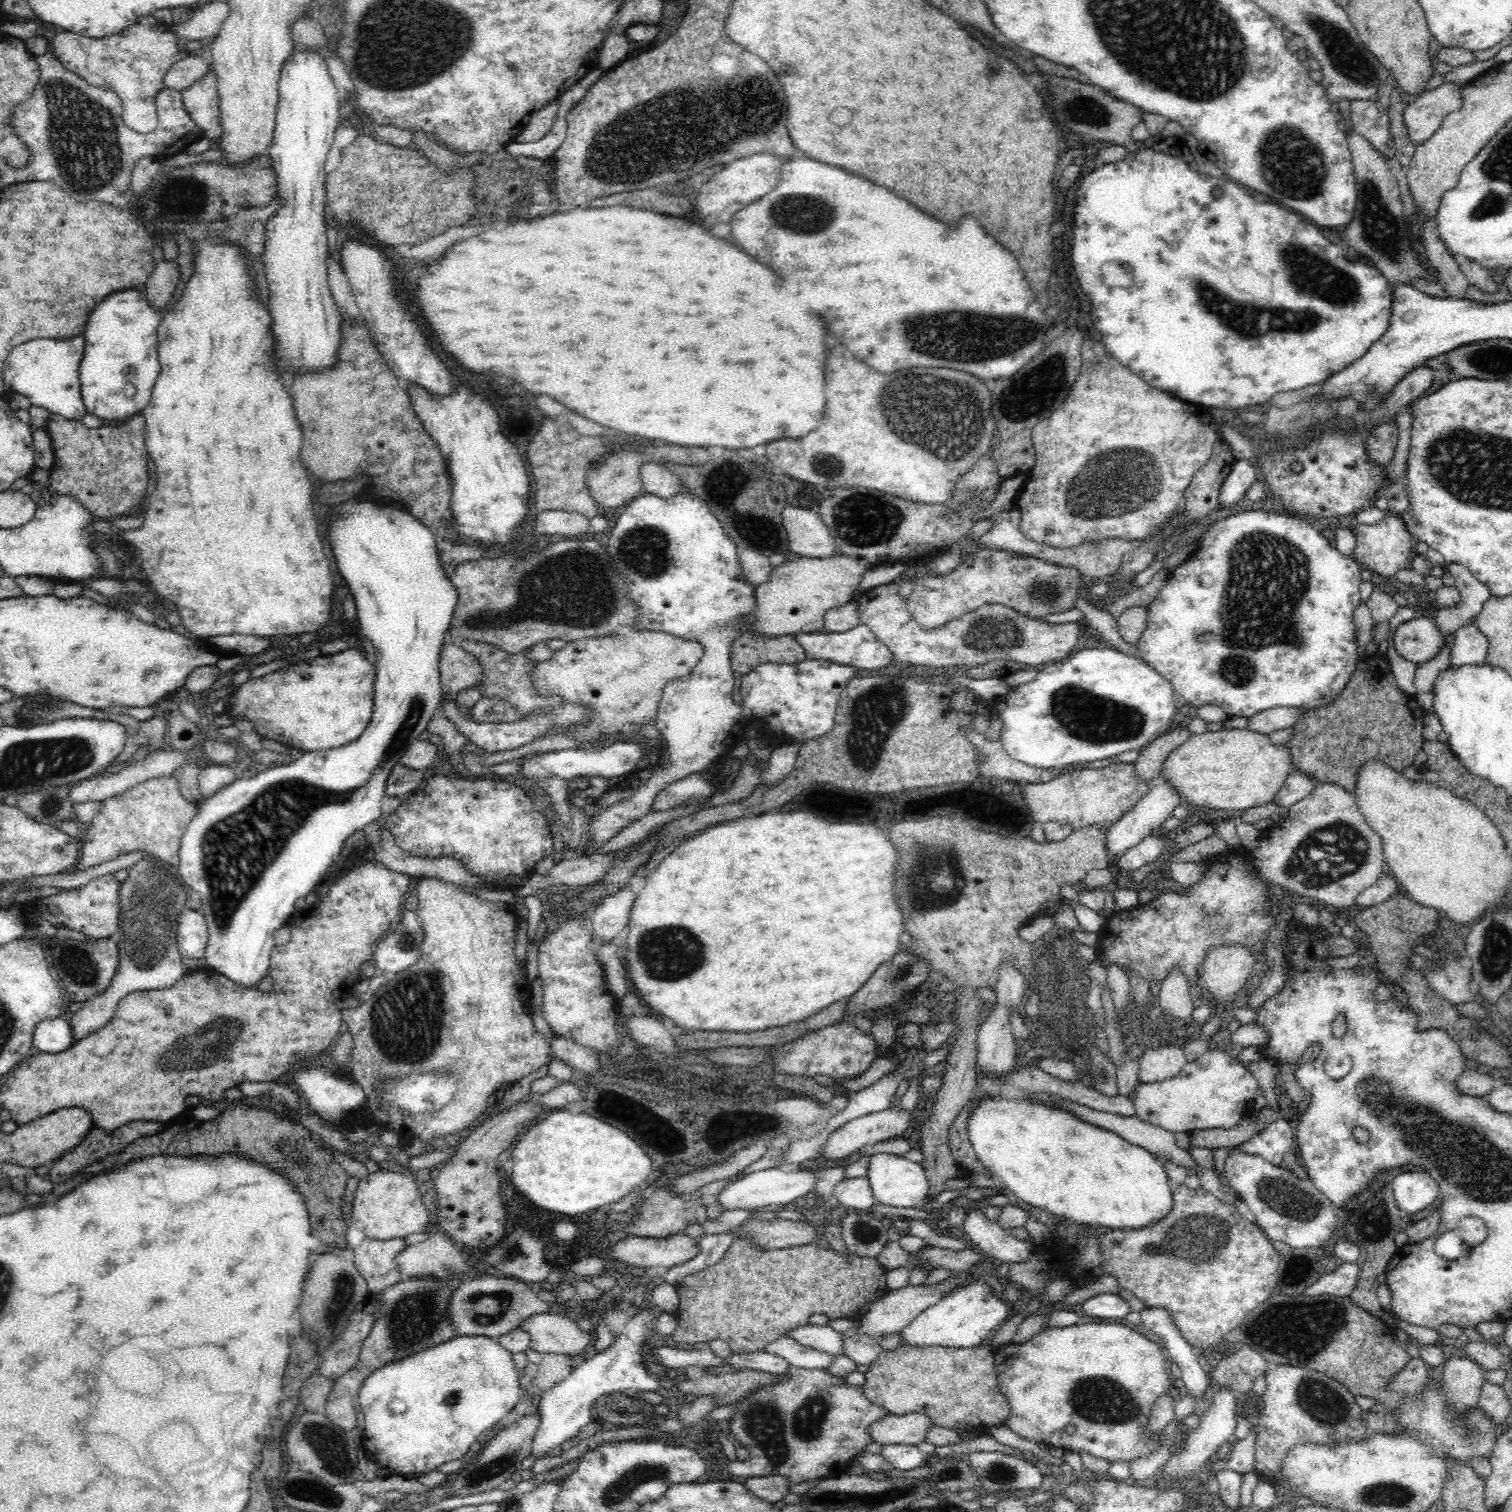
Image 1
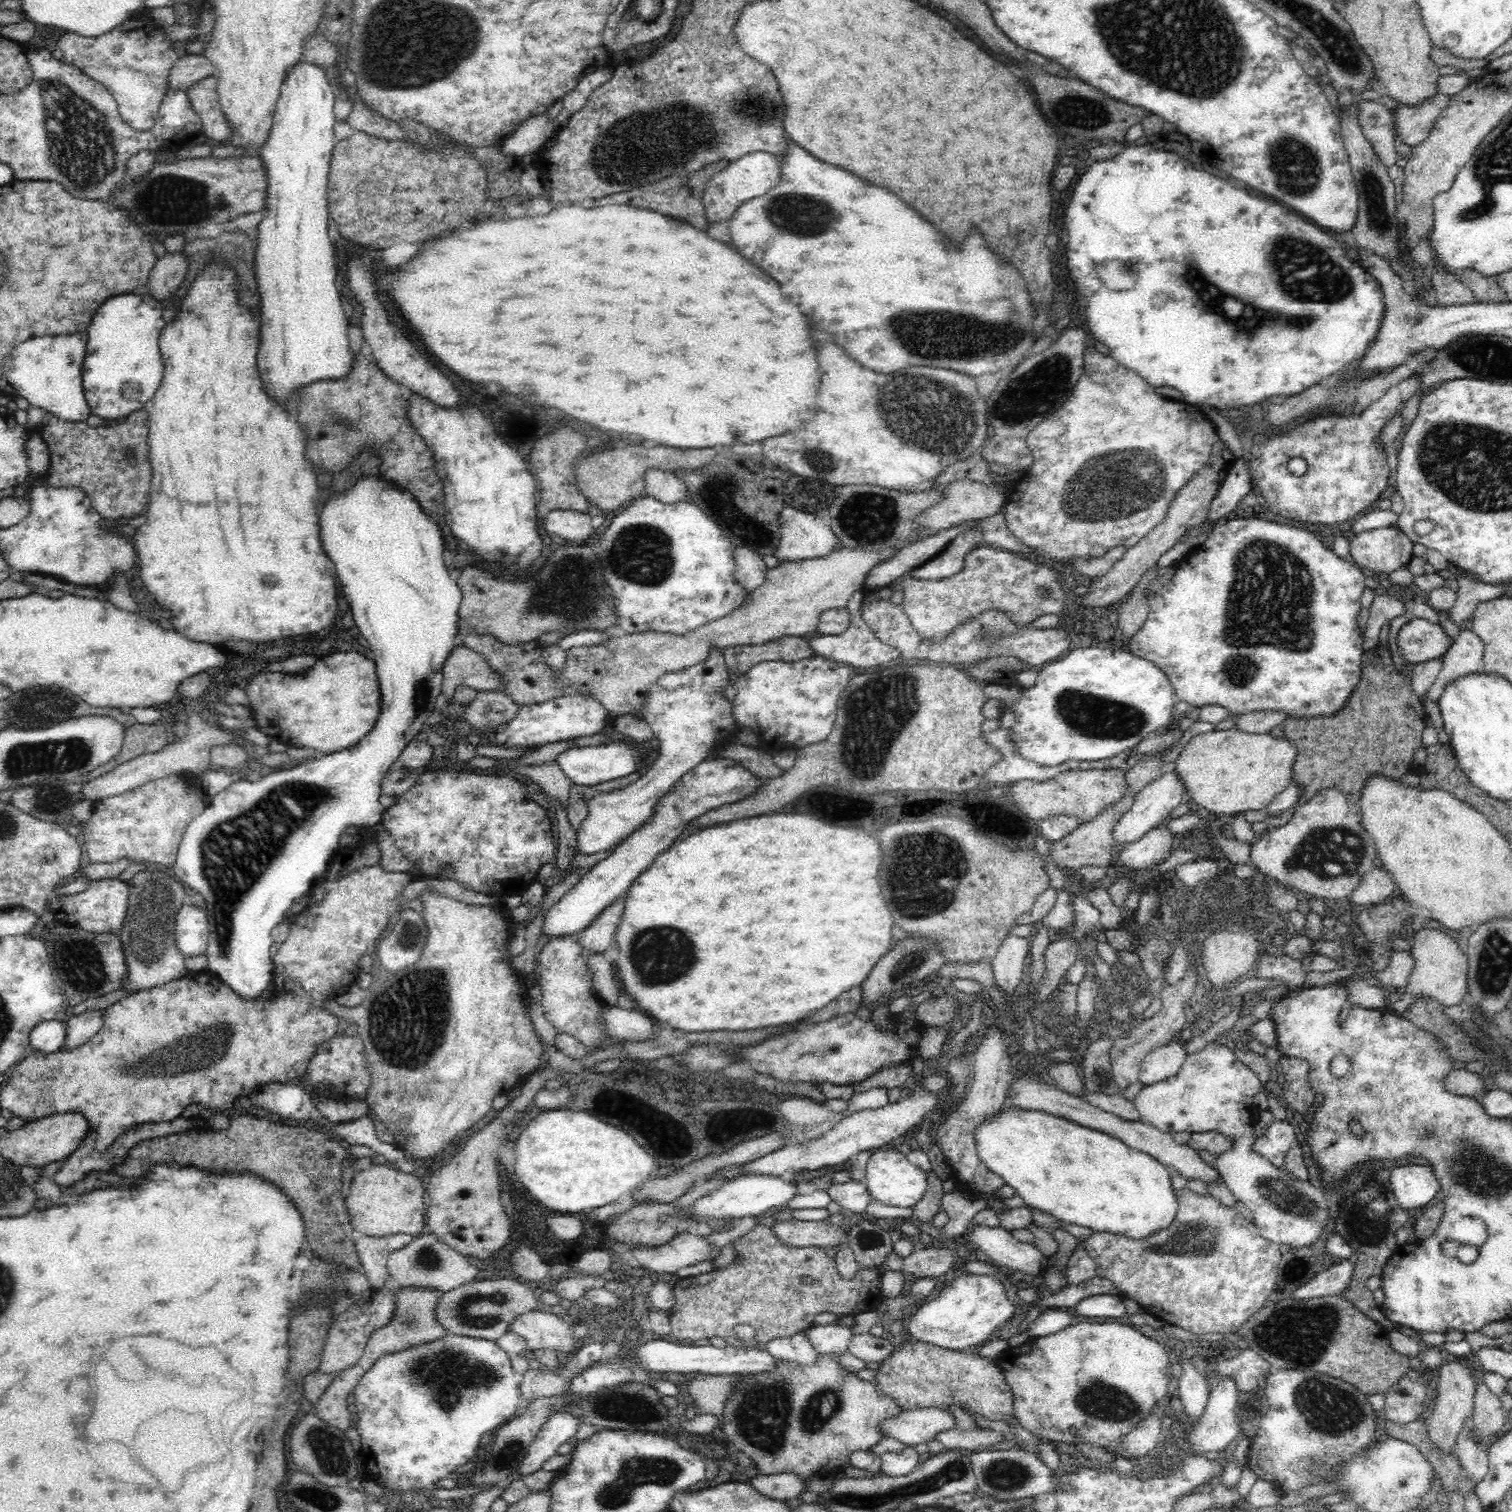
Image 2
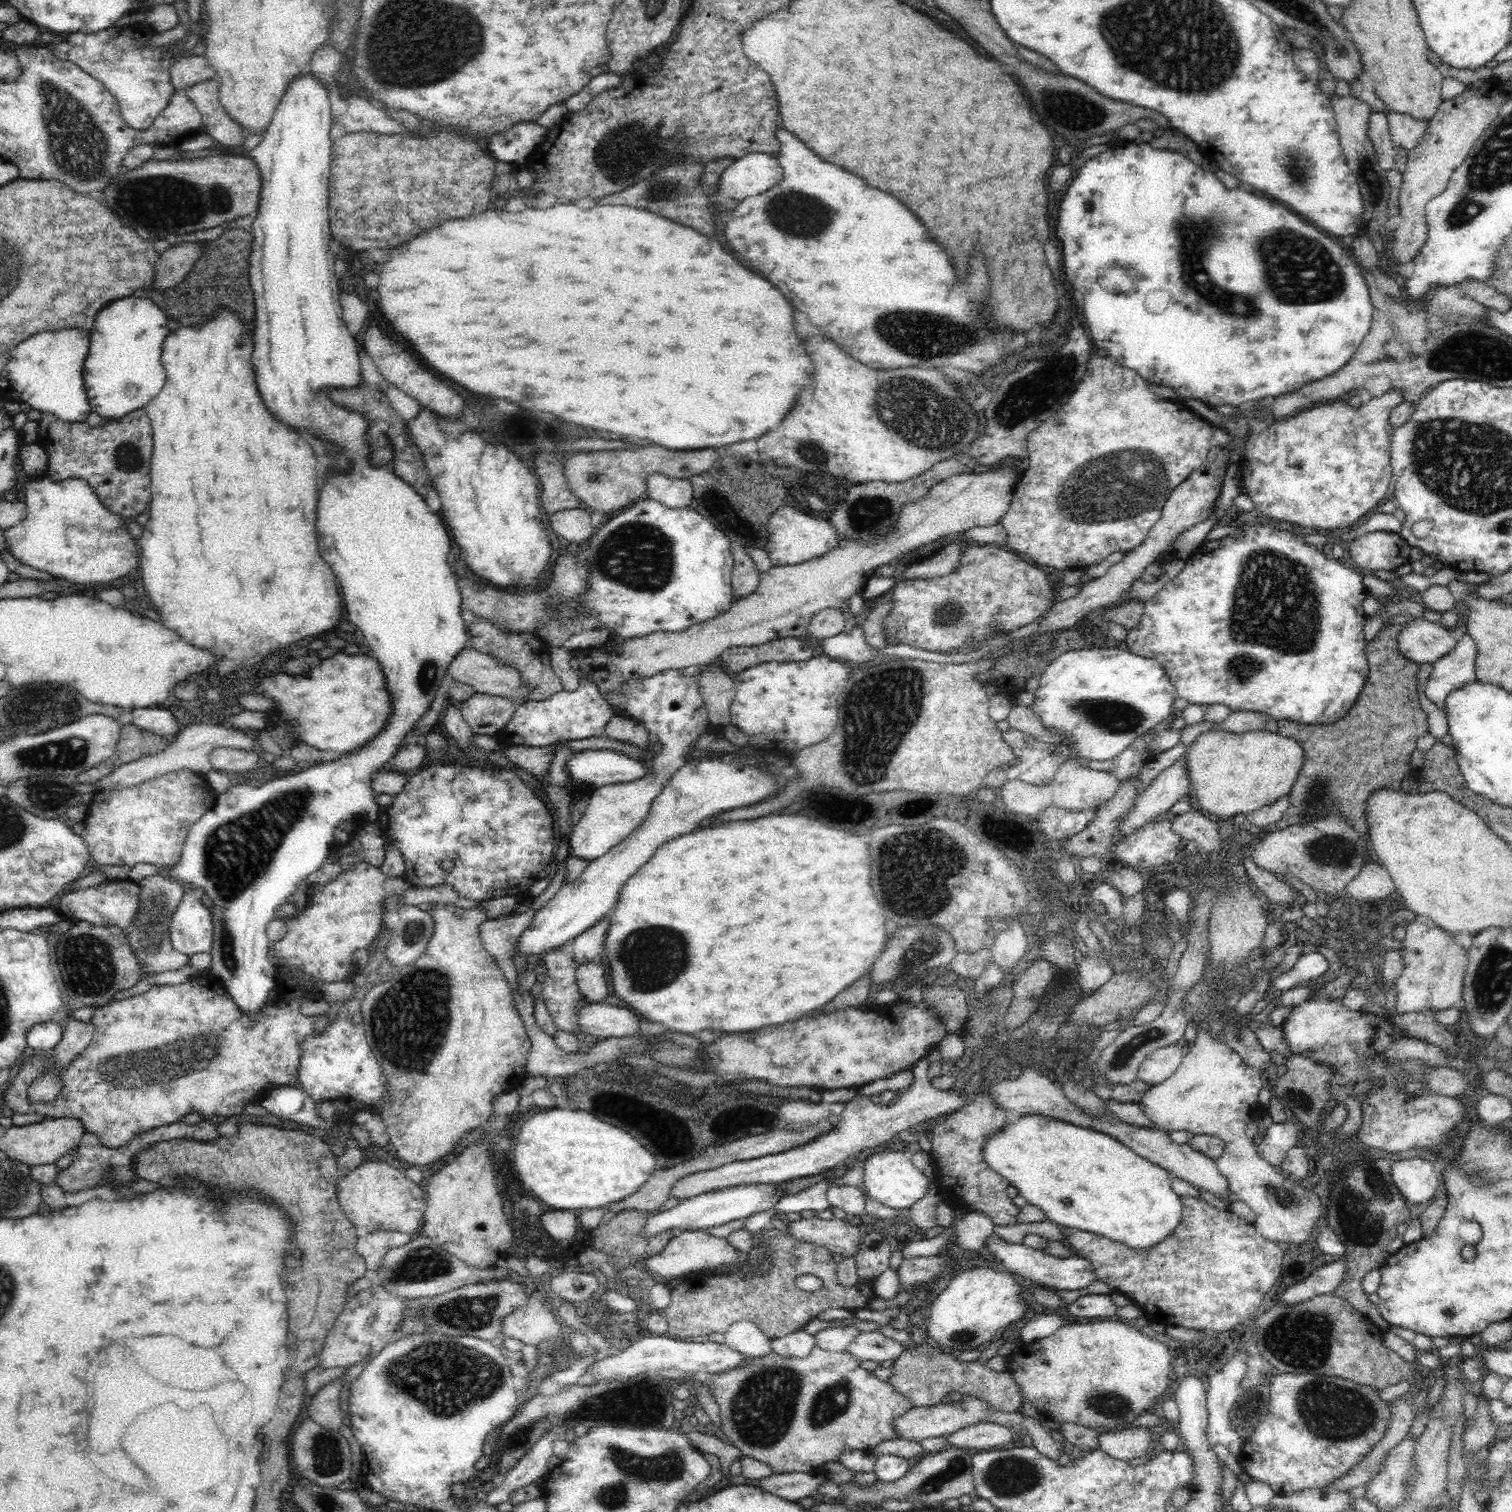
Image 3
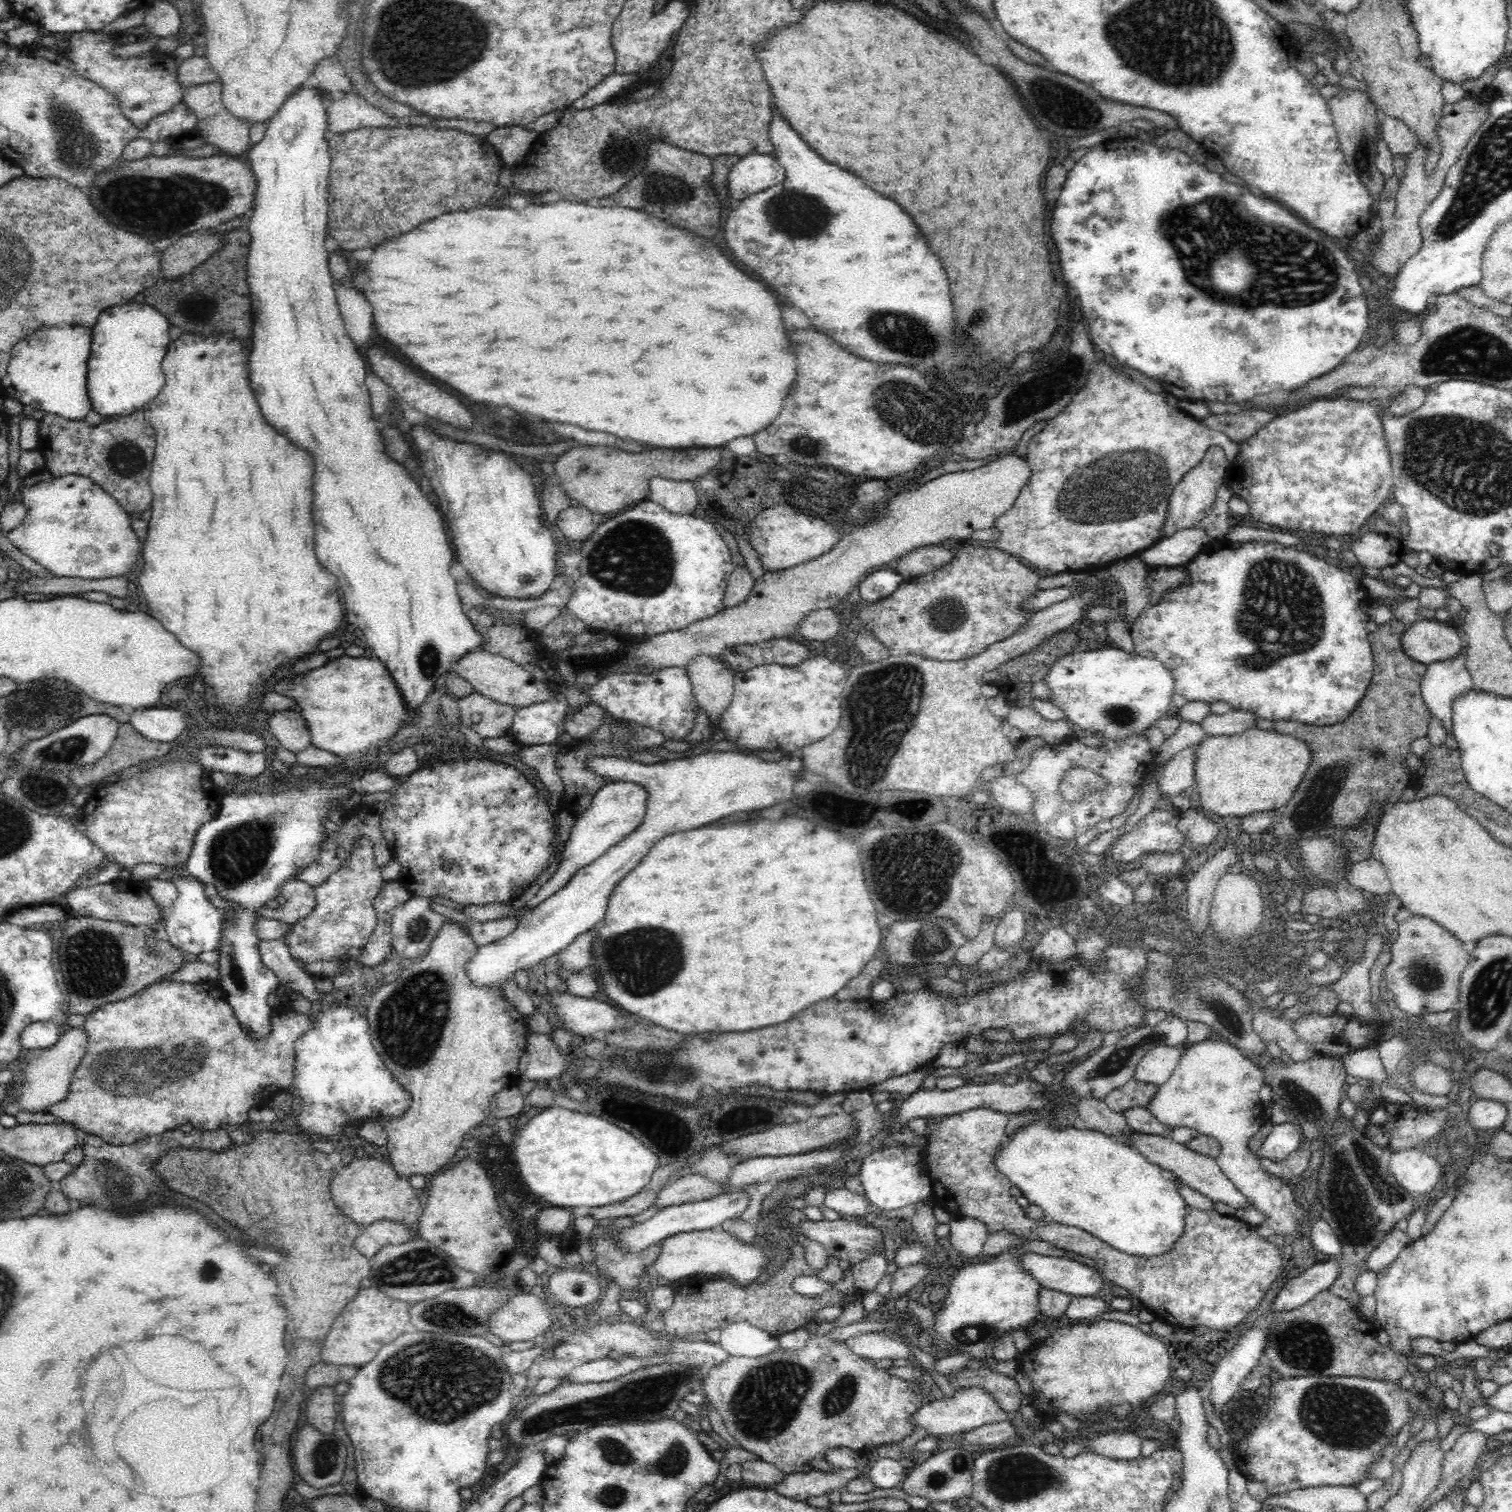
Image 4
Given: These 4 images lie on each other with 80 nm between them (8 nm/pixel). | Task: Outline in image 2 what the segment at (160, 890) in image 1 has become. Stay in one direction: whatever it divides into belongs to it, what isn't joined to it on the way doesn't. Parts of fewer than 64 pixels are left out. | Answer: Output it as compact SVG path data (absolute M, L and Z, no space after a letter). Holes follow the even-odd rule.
M144 864L145 870L138 872L128 882L129 904L123 926L117 933L123 944L124 959L127 962L126 978L118 990L136 992L152 987L159 987L188 976L184 955L177 948L175 940L175 924L180 908L185 900L183 884L176 878L164 878L156 870L164 870L154 865ZM106 1008L98 1010L86 1010L80 1015L72 1015L66 1022L66 1040L64 1049L76 1048L84 1042L88 1042L103 1025Z

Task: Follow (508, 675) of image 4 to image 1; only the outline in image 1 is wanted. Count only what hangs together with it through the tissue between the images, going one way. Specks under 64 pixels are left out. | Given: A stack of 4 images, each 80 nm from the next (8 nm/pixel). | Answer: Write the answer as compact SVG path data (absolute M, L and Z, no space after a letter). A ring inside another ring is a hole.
M448 641L443 643L440 650L439 676L443 698L452 701L457 699L461 690L478 686L483 680L476 657Z

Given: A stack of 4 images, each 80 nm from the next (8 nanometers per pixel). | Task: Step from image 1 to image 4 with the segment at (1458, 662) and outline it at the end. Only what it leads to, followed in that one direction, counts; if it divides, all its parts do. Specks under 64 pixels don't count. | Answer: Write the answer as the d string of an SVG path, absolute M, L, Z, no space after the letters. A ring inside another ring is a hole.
M1463 639L1460 653L1455 658L1427 665L1421 682L1421 697L1425 705L1432 717L1442 720L1448 734L1452 726L1452 700L1473 688L1472 676L1465 666L1467 648L1467 641Z

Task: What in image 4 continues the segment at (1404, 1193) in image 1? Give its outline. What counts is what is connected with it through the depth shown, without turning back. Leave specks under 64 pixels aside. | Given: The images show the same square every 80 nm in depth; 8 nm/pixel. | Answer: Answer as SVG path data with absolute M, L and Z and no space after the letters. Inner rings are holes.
M1418 1149L1396 1150L1389 1164L1392 1176L1410 1194L1428 1194L1442 1183L1442 1167L1431 1153Z

